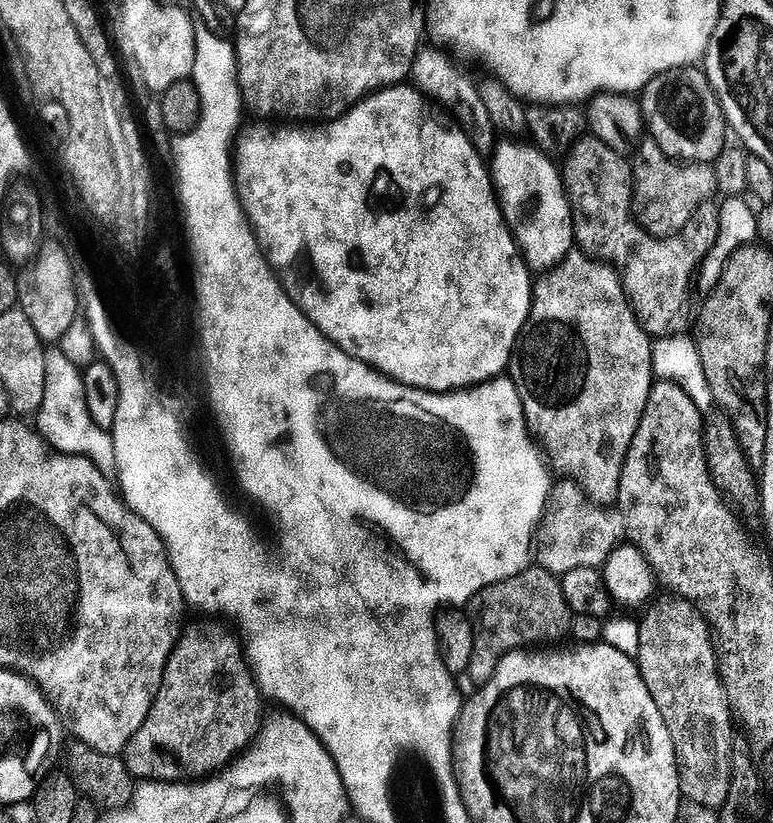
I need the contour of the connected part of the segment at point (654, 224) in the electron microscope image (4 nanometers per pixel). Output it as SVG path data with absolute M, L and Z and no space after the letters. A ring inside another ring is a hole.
M648 138L635 149L636 160L632 164L632 199L637 220L647 226L655 235L661 238L675 237L684 231L684 228L696 216L696 211L703 204L713 199L718 192L716 183L716 170L712 164L693 164L681 162L666 155L664 148L658 141Z

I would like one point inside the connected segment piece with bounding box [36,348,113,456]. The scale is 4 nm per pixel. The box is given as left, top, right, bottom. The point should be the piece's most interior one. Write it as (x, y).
(65, 420)

